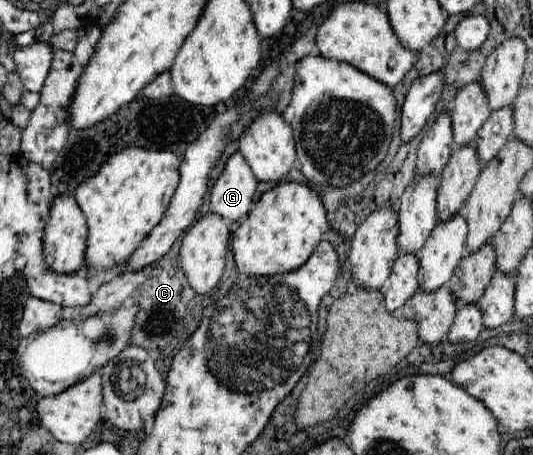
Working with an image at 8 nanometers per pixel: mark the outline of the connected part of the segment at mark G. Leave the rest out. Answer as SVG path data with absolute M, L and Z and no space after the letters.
M242 153L232 154L210 192L212 212L222 219L240 222L256 205L253 198L258 183Z

